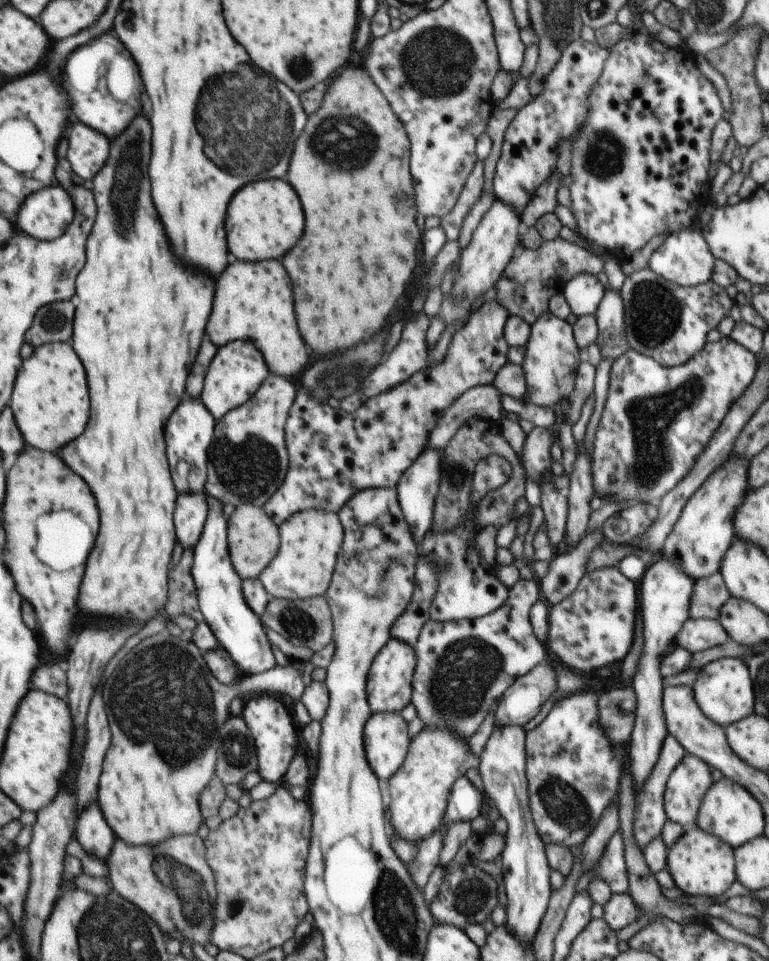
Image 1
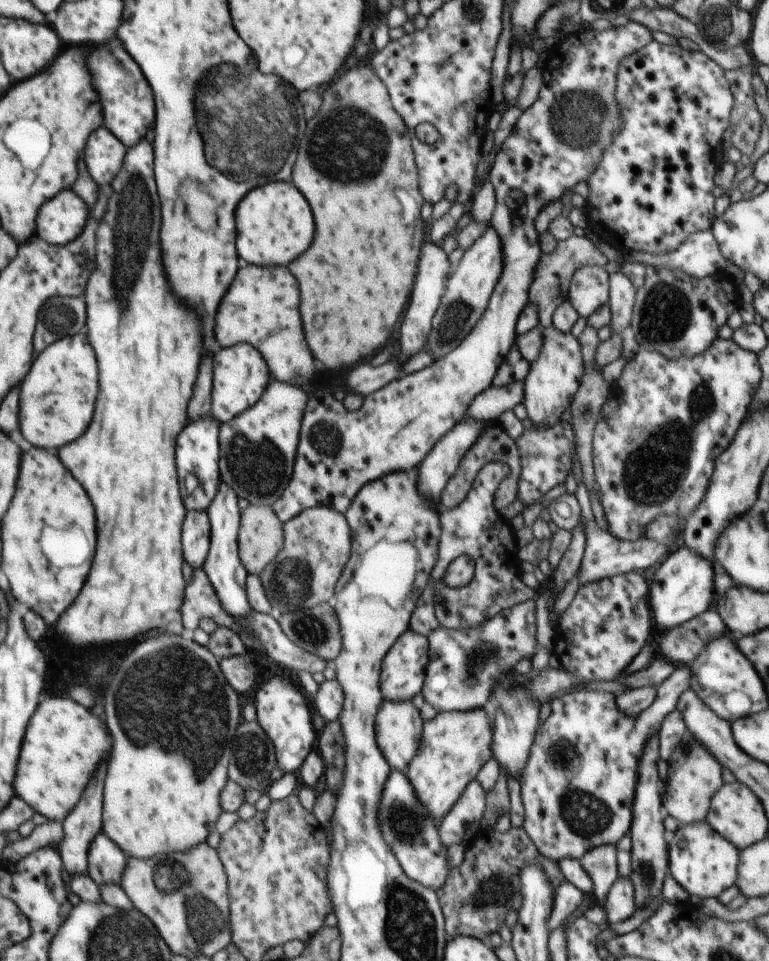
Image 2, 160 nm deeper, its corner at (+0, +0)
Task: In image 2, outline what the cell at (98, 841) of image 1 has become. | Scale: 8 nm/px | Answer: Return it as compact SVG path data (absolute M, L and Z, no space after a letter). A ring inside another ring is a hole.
M104 832L96 835L88 853L89 877L97 885L120 885L128 864L126 853Z

